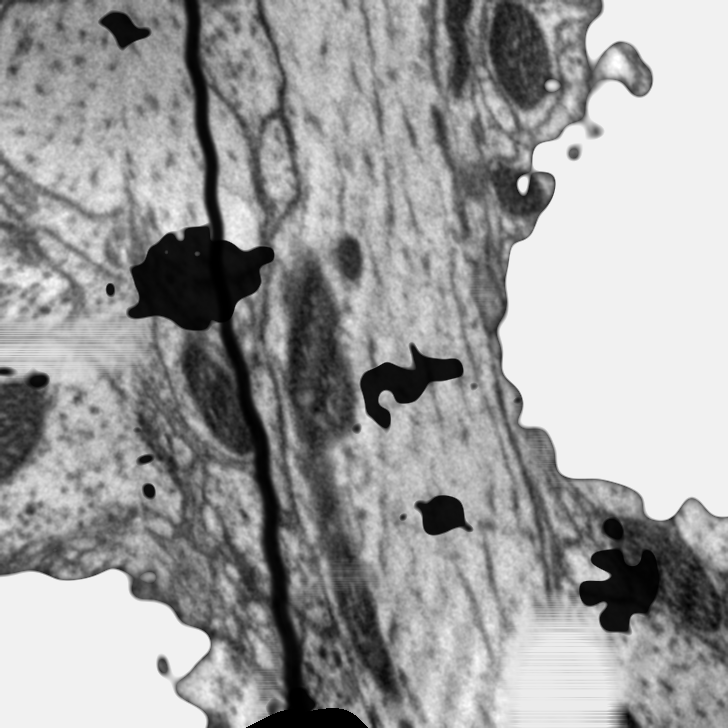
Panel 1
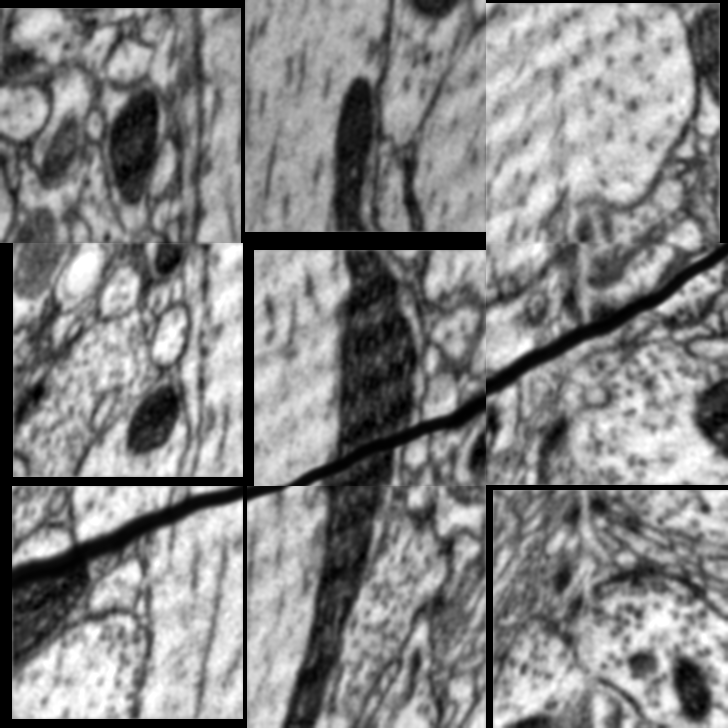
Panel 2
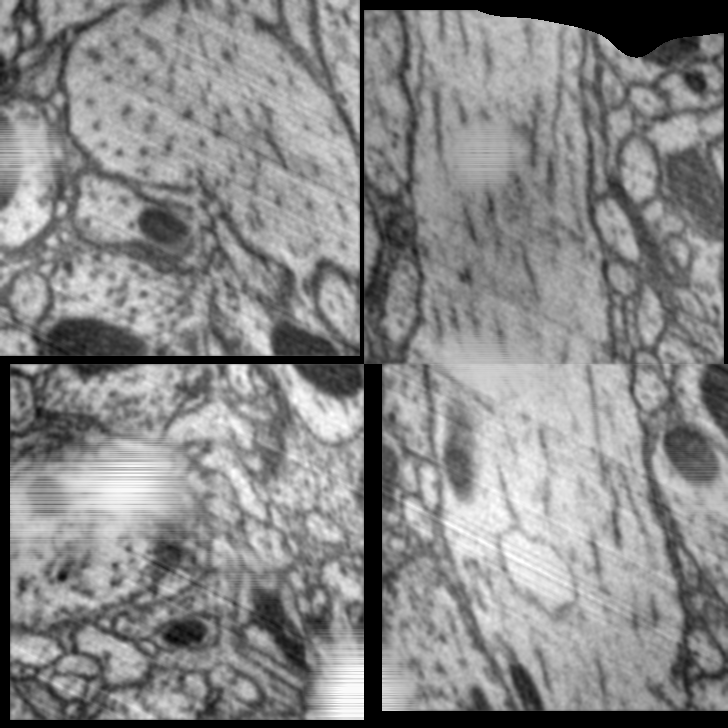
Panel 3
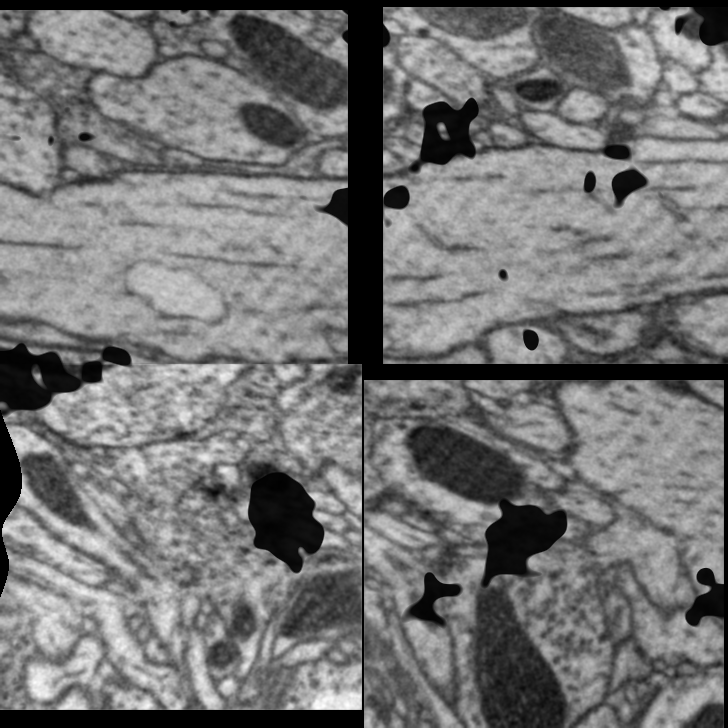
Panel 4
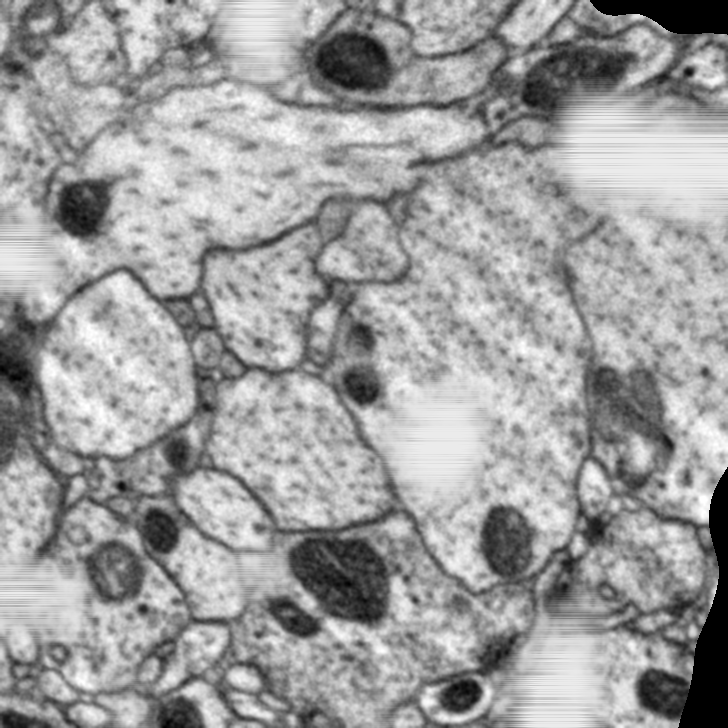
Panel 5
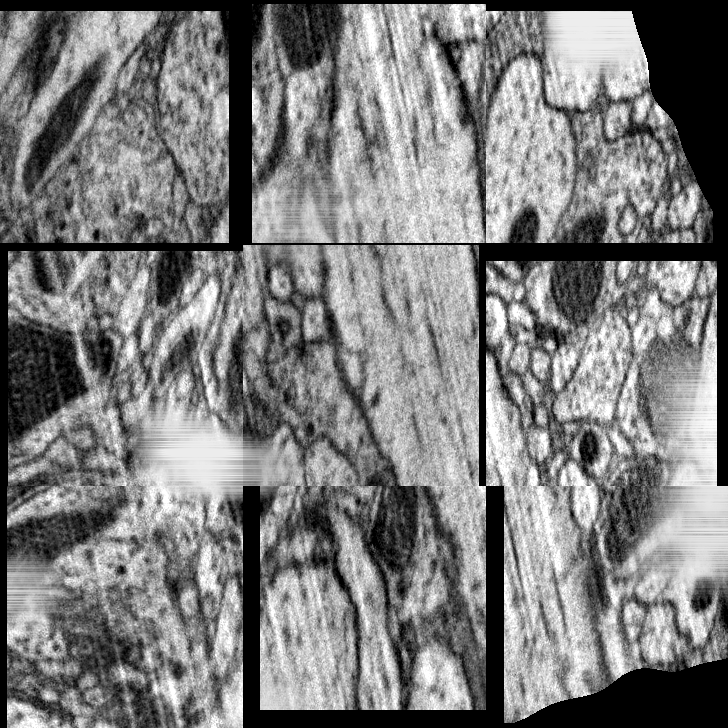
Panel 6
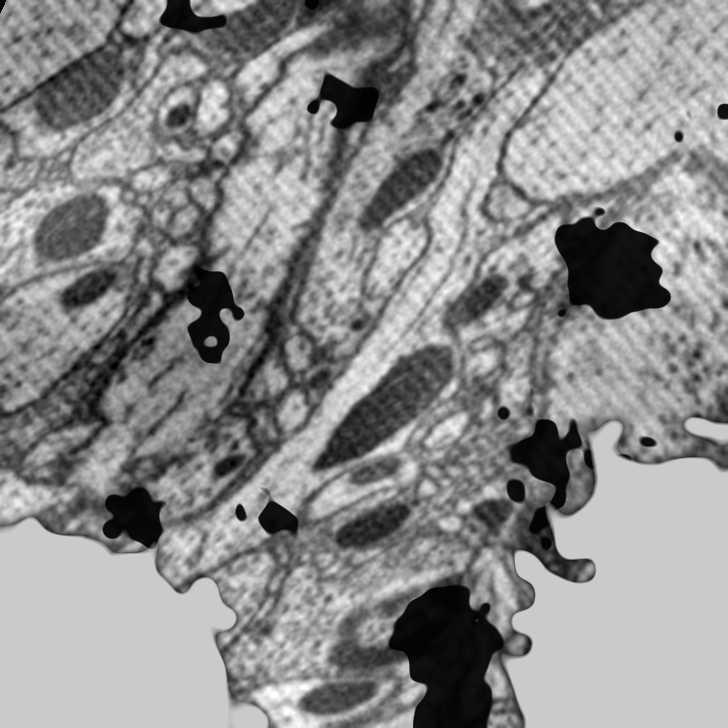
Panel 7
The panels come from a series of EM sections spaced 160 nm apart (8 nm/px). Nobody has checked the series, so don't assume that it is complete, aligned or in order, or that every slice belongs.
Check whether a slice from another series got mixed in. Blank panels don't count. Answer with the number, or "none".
5

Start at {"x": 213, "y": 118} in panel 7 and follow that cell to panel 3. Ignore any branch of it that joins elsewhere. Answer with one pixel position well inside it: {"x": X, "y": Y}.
{"x": 640, "y": 171}

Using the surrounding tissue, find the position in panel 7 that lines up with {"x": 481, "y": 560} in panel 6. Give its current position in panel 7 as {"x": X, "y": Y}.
{"x": 392, "y": 87}

